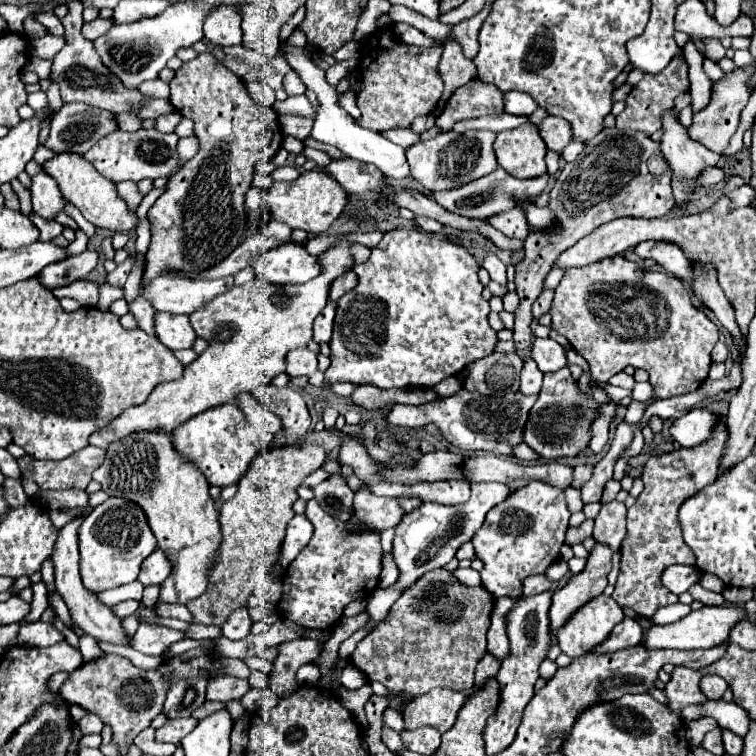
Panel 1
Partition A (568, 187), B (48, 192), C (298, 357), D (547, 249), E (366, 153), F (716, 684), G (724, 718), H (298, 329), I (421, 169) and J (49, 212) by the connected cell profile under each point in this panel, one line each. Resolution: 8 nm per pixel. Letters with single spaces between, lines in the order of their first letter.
A D
B J
C
E
F
G
H
I

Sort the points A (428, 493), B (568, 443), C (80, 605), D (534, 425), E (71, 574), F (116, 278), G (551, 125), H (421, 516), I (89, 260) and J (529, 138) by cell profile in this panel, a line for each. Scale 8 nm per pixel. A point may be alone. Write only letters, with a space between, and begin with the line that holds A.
A
B D
C E
F
G
H
I
J

